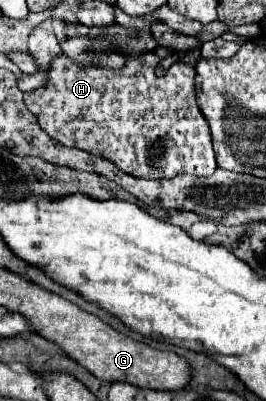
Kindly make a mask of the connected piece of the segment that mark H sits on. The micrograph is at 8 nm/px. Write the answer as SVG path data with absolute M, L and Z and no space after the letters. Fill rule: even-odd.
M145 52L137 58L129 58L123 68L111 70L99 64L79 64L65 54L55 56L47 70L47 84L27 92L25 106L37 116L41 128L63 146L79 148L89 154L101 156L119 166L125 174L135 178L171 178L173 174L197 174L211 176L217 168L211 148L211 134L207 120L199 112L195 102L195 68L177 60L171 64L163 78L155 76L159 58L153 52Z

